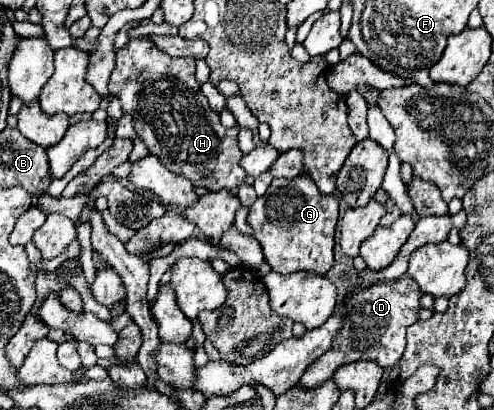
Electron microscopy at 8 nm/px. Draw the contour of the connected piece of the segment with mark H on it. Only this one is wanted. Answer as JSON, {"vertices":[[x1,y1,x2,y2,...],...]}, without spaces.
{"vertices":[[146,37,130,39,118,53,116,53,116,67,108,81,108,91,116,95,122,103,122,111,132,115,134,127,138,137,146,143,148,151,160,159,162,165,166,165,170,171,186,177,196,187,206,187,208,191,230,191,232,195,238,195,238,189,246,177,244,169,240,169,238,161,242,159,242,151,236,143,238,129,226,129,220,123,220,115,210,109,208,99,200,93,200,83,194,77,196,65,194,59,174,59,170,55,164,55,160,49,156,49]]}

